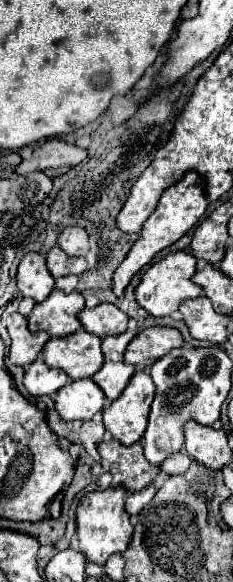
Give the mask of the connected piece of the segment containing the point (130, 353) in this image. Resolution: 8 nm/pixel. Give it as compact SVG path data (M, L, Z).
M146 328L136 334L136 338L128 344L124 360L132 366L148 368L158 358L162 358L172 348L184 346L184 338L176 328Z

